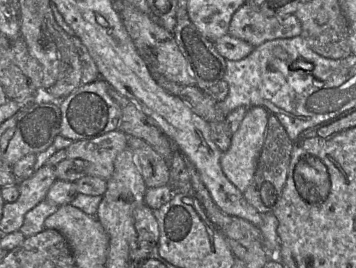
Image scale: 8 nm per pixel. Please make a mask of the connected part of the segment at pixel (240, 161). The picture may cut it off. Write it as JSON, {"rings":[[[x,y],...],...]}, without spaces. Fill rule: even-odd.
{"rings":[[[262,106],[248,107],[220,164],[228,180],[242,193],[250,184],[263,146],[269,112]]]}

